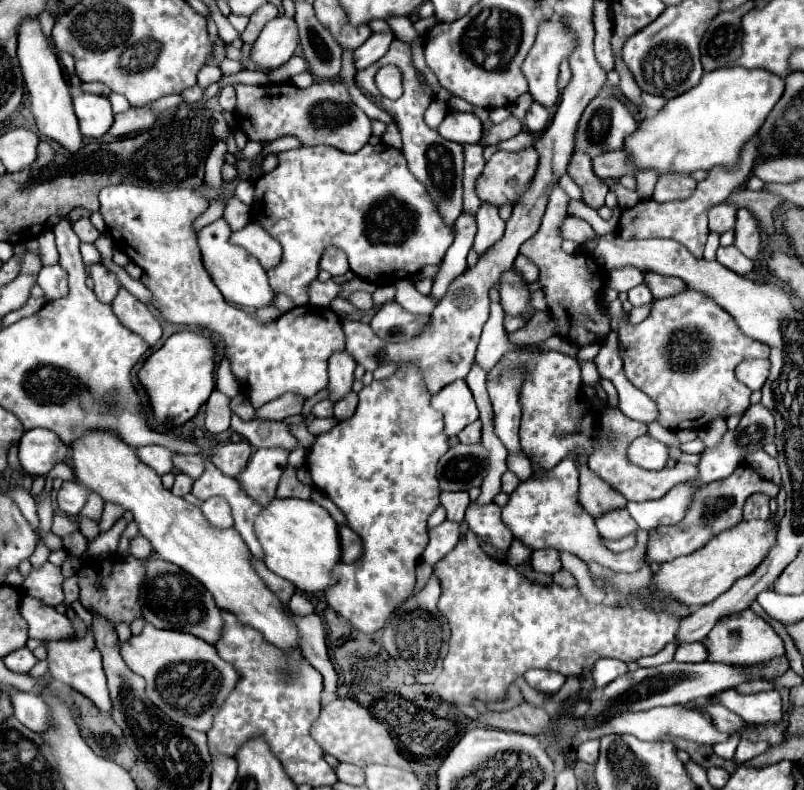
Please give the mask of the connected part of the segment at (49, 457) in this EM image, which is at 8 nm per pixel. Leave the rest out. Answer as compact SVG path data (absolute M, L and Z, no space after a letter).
M48 429L24 431L18 443L18 459L28 475L46 475L56 465L56 439Z

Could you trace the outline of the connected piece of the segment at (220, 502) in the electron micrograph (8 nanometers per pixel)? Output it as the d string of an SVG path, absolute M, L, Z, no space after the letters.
M208 499L202 503L202 513L204 517L214 525L214 527L220 527L220 529L226 529L226 527L232 527L232 515L230 515L230 507L228 507L228 501L226 499Z

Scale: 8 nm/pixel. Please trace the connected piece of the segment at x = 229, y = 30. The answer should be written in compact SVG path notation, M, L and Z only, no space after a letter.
M214 9L214 19L216 19L216 25L218 25L218 33L222 37L224 43L232 43L236 39L240 39L240 35L234 31L234 27L228 23L226 17L222 17L222 13L218 9Z

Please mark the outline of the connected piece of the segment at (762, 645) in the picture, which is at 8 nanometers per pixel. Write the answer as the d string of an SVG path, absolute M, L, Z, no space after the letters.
M744 609L726 619L720 619L714 629L702 641L708 647L708 659L714 663L732 663L732 667L760 667L760 663L770 663L776 655L784 655L784 643L776 631L758 617L754 611Z

